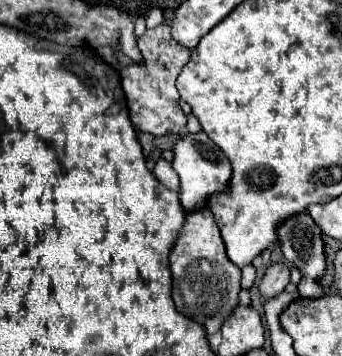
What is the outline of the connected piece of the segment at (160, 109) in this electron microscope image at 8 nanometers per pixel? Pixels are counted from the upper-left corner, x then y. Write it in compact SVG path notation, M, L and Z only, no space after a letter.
M161 23L155 29L147 29L139 37L137 45L139 45L139 51L145 59L145 65L143 67L131 65L131 67L125 67L121 71L121 87L123 87L125 97L127 97L131 121L143 133L177 135L183 131L187 117L179 105L181 97L179 97L179 91L175 87L175 79L177 79L181 67L187 63L191 49L187 49L185 45L179 45L171 37L171 25L169 23Z

